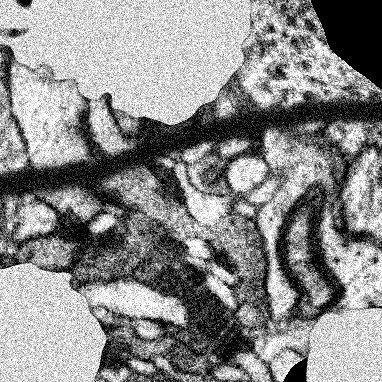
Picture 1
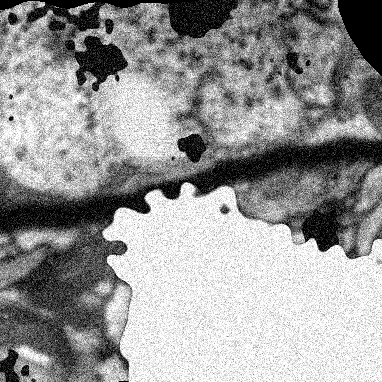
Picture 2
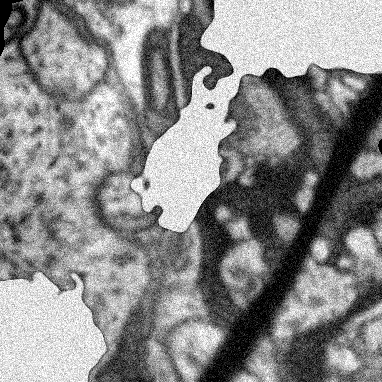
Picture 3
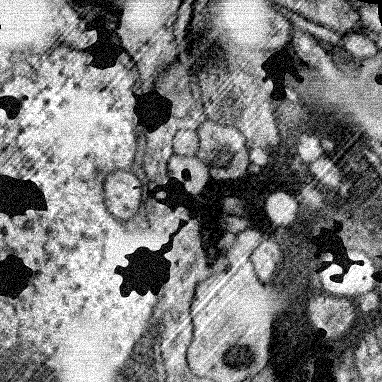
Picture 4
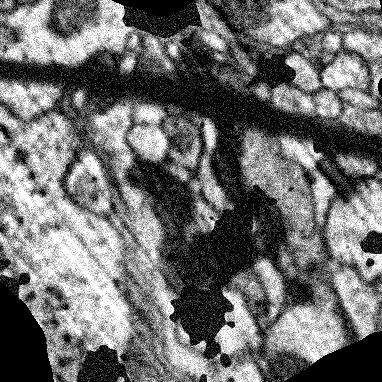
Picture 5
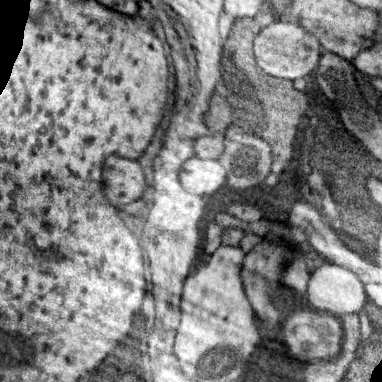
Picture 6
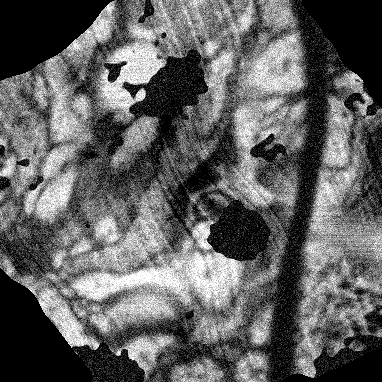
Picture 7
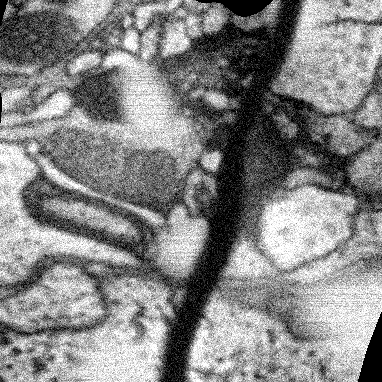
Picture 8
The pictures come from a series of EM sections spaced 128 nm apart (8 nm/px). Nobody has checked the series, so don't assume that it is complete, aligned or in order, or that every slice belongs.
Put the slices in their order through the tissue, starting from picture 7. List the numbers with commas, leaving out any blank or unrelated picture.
7, 1, 5, 8, 3, 2, 4, 6

